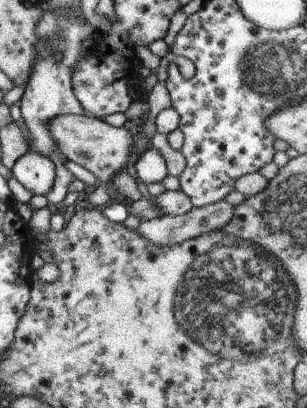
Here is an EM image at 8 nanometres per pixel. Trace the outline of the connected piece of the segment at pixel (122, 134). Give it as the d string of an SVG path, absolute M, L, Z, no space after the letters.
M62 115L50 123L50 132L58 143L65 160L73 161L93 173L98 182L107 184L129 162L135 150L133 134L124 127L113 127L95 117L87 115Z

